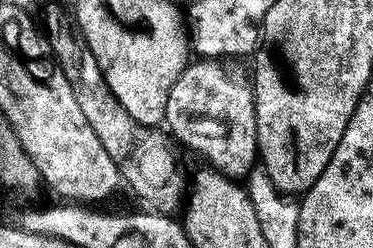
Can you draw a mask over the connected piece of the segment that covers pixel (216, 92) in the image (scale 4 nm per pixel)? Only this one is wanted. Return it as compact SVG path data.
M209 58L202 59L197 63L201 64L193 62L186 66L178 74L177 81L171 86L167 94L164 127L167 129L168 135L178 145L181 143L183 147L198 152L206 160L204 163L210 169L220 172L232 181L240 181L254 171L259 160L257 154L257 111L253 105L252 91L246 83L243 85L237 80L232 80L217 65L220 63Z

